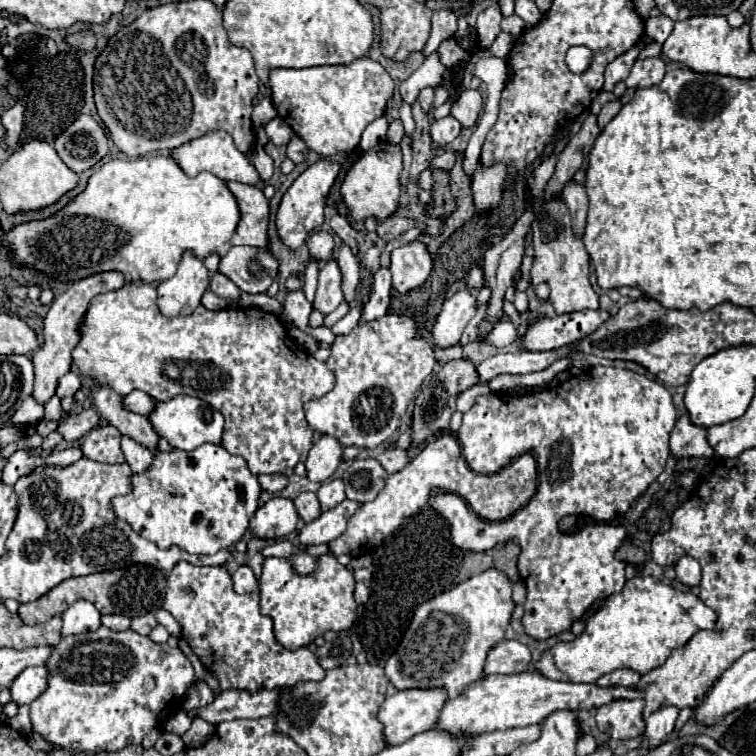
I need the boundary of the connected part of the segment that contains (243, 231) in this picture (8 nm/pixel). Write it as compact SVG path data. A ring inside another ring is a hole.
M228 183L228 189L236 195L240 207L240 223L232 237L232 245L254 245L270 251L268 221L270 205L258 187L244 183Z

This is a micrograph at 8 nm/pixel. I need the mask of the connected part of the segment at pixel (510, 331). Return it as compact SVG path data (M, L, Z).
M500 319L498 323L492 325L492 329L488 331L488 335L486 335L482 341L484 341L484 343L490 343L490 345L494 345L494 347L498 347L498 349L504 349L504 347L512 345L516 339L518 339L518 329L516 329L516 325L514 325L512 321Z

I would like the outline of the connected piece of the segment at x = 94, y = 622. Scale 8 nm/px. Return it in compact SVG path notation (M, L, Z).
M76 601L62 613L62 635L76 635L100 627L100 613L90 601Z

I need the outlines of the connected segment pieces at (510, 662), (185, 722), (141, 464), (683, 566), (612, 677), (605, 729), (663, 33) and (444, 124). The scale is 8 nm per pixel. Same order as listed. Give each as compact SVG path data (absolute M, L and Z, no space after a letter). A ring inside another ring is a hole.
M500 641L486 659L484 675L514 675L530 671L532 653L518 641Z
M174 713L172 717L166 719L164 723L164 731L174 733L174 735L184 735L190 729L190 717L186 717L186 713Z
M126 435L122 437L122 453L124 453L126 463L130 465L130 469L132 469L134 473L146 471L146 469L150 467L152 457L154 457L154 453L152 453L148 447L140 445L138 441L134 441L134 439L126 437Z
M690 555L680 557L676 561L674 569L676 569L676 579L682 581L684 585L688 585L688 587L700 585L700 579L702 579L702 575L700 575L700 563L694 557L690 557Z
M618 669L614 673L602 675L596 685L598 687L626 687L626 689L634 689L640 681L640 675L634 673L632 669Z
M614 699L602 707L598 707L596 713L596 725L602 733L606 733L612 739L628 739L628 737L640 737L644 729L642 721L642 699Z
M666 15L646 19L646 35L650 35L658 43L664 43L666 37L672 33L672 29L674 29L674 21Z
M448 115L444 119L436 119L432 125L430 125L430 137L432 137L432 145L436 149L442 149L446 147L450 141L454 141L458 135L460 135L460 125L458 121Z

